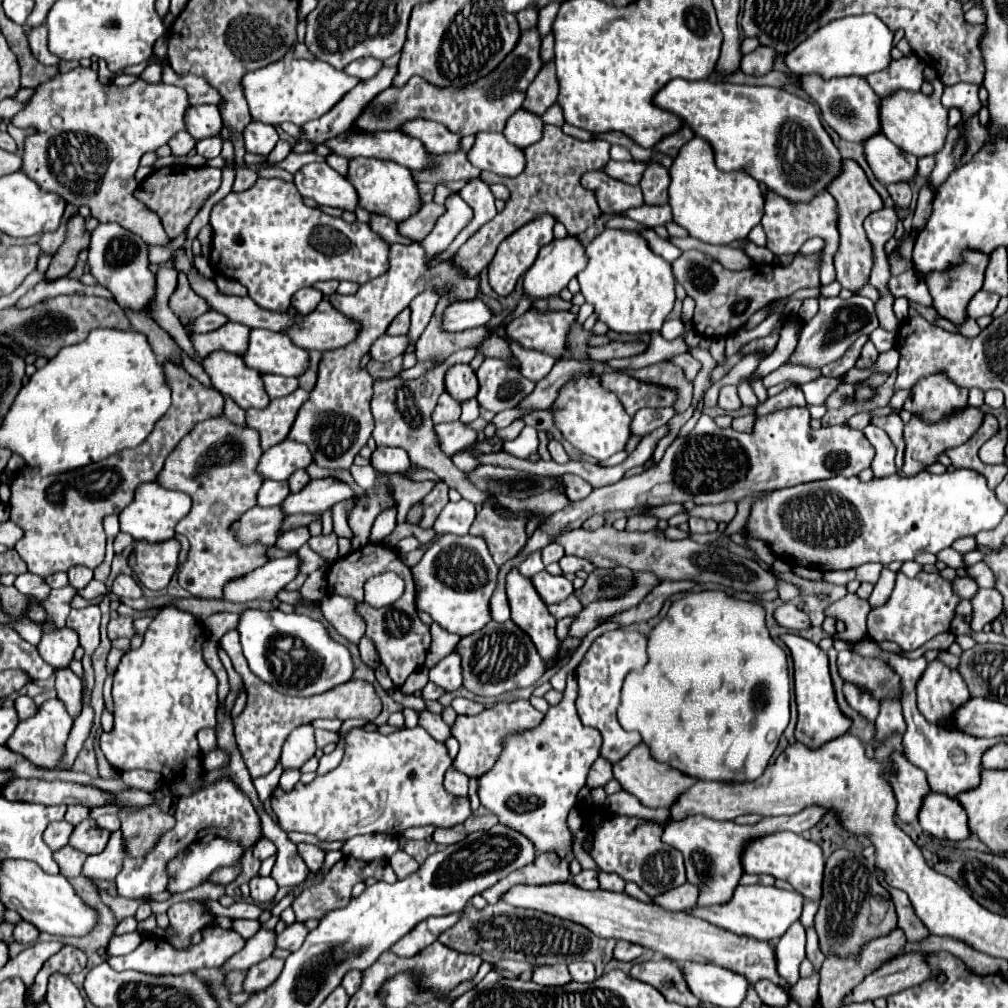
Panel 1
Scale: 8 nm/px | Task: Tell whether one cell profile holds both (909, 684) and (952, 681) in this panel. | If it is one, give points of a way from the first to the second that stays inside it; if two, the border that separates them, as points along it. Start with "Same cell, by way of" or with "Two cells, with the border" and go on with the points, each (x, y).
Two cells, with the border (929, 663), (924, 670), (924, 674), (920, 676), (920, 680), (916, 684), (917, 707), (921, 715), (929, 723), (942, 725)

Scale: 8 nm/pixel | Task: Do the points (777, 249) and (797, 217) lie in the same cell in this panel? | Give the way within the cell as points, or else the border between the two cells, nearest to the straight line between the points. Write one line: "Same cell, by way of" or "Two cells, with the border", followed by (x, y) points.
Same cell, by way of (792, 230)

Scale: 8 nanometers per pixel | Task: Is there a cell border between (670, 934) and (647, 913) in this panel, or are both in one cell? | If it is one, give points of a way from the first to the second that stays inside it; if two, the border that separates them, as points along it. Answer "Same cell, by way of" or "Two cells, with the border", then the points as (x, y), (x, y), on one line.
Same cell, by way of (662, 919)

